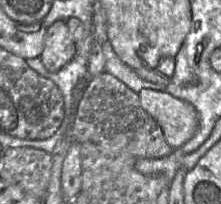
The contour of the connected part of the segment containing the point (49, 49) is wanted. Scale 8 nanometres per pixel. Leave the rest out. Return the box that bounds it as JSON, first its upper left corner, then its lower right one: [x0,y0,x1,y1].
[40,20,76,72]

